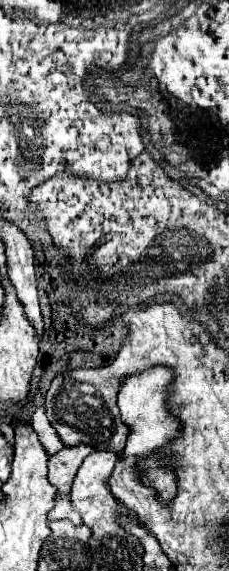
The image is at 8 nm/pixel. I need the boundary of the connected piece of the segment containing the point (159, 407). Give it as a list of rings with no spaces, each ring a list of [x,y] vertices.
[[[164,365],[152,367],[150,371],[124,379],[122,389],[118,393],[118,407],[122,413],[122,421],[128,423],[128,427],[130,427],[124,457],[132,457],[132,455],[154,457],[154,451],[158,447],[164,447],[170,439],[174,439],[178,435],[178,419],[172,417],[166,407],[170,383],[172,383],[172,375],[170,375],[170,369]]]

